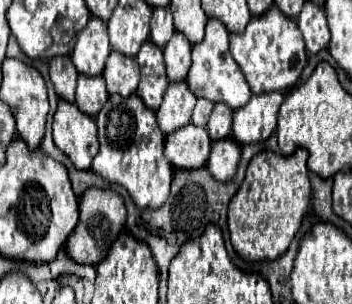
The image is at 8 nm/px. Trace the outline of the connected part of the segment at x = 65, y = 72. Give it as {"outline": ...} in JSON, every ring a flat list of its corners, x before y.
{"outline":[[61,55,61,57,53,57,49,63,49,73,51,73,51,81,53,87,57,91,57,95,69,103,75,101,75,87,77,87,77,69,71,63,69,55]]}

